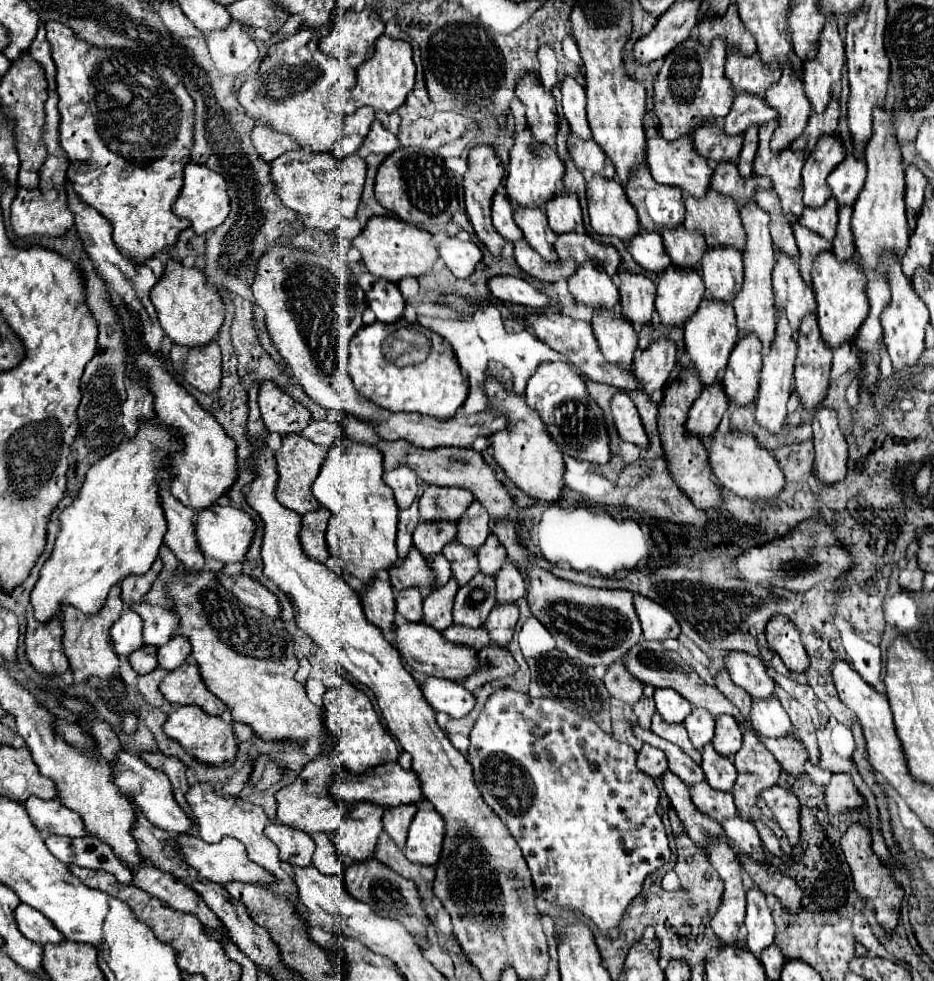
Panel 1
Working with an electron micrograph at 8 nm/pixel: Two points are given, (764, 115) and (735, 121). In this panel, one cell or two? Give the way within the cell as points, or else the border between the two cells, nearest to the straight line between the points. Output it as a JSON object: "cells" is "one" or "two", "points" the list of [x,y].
{"cells":"one","points":[[744,118]]}

